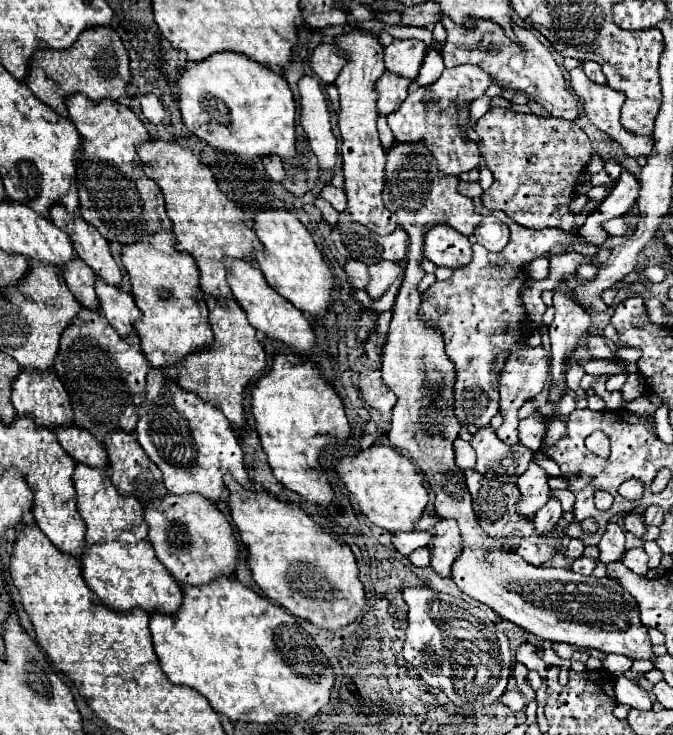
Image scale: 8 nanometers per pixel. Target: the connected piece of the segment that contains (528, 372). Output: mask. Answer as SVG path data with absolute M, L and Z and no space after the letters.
M529 347L529 349L517 349L513 351L507 361L505 367L501 371L501 387L499 387L499 395L501 395L501 415L503 415L503 425L499 429L495 429L495 435L507 443L507 445L517 445L517 411L521 409L521 405L533 397L537 397L547 383L547 373L549 371L549 357L545 353L545 349L539 347Z

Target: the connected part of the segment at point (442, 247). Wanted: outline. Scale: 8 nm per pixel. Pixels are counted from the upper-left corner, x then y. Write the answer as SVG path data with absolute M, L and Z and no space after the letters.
M435 225L423 243L423 257L437 267L463 267L471 261L471 243L465 235L445 225Z

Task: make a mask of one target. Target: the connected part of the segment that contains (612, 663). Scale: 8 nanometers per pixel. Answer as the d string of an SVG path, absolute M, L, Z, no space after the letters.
M607 653L605 659L603 659L603 667L613 673L613 675L623 675L625 671L629 671L633 665L633 659L631 657L625 657L625 655L615 655L615 653Z

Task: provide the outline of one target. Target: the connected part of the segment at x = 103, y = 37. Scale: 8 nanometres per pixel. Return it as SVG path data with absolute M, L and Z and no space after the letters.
M91 27L79 35L77 43L69 47L69 51L37 51L29 65L25 85L39 101L53 107L57 113L67 115L65 97L85 93L91 101L119 99L129 87L129 79L129 57L119 35L111 27Z

